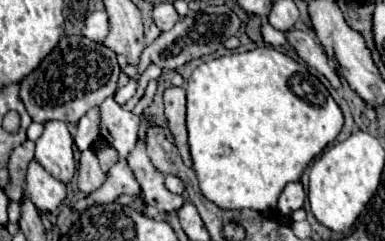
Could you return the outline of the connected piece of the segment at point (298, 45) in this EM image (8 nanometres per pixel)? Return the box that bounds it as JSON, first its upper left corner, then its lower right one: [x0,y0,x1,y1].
[286,29,340,89]

